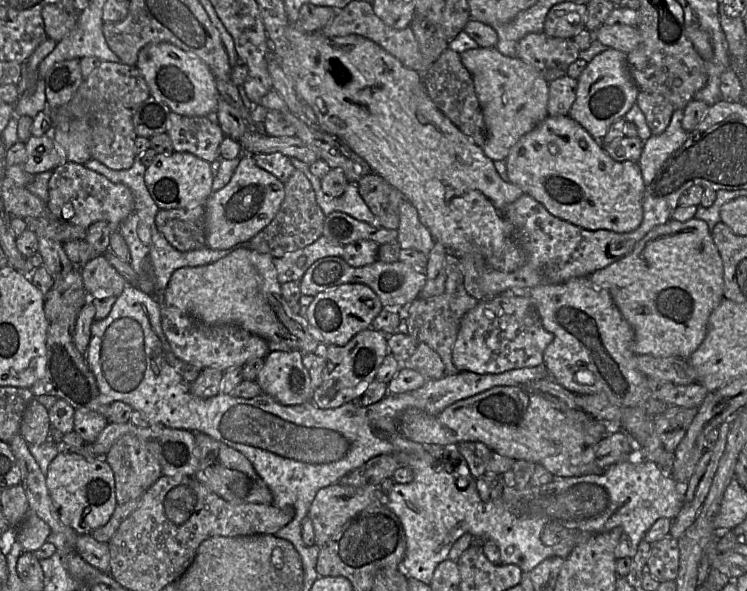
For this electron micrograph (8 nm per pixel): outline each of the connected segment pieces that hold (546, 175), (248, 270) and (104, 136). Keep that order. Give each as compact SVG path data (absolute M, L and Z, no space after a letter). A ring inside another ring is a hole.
M547 116L545 120L539 123L533 130L522 136L518 142L511 148L508 157L505 159L509 181L520 187L525 194L529 194L535 200L540 202L552 215L565 220L571 224L587 230L610 230L618 233L631 232L638 228L643 220L643 196L645 184L643 182L640 166L637 162L624 161L617 162L613 160L607 152L601 148L599 141L594 140L590 134L575 120L566 116ZM580 141L586 142L586 147L580 145Z
M237 248L214 263L175 270L162 298L157 299L202 323L236 325L266 341L283 343L303 354L323 356L325 344L314 334L306 318L295 314L283 298L272 260L269 254Z
M101 61L90 75L83 79L72 99L59 108L49 110L52 128L69 129L74 118L86 119L92 135L92 159L114 170L129 169L134 162L134 144L137 135L133 114L138 106L151 96L149 87L136 66Z

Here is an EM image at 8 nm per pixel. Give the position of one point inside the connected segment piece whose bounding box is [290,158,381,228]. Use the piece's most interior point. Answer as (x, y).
(350, 202)

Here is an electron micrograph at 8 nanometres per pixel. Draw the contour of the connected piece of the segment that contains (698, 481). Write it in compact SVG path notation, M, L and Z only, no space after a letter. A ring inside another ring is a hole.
M731 422L722 423L717 429L719 437L712 449L707 449L698 462L692 477L686 485L681 511L673 520L669 536L678 540L695 522L709 493L712 481L722 458L730 431Z

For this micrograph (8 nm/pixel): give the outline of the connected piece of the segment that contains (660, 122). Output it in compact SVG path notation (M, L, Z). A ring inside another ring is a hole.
M639 91L636 104L645 116L651 135L659 135L668 127L673 111L672 104L662 95Z

